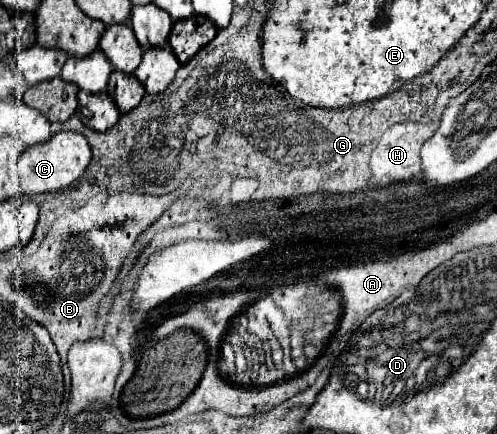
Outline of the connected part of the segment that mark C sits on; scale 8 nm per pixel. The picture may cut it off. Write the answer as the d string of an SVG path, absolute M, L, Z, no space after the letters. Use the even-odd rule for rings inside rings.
M61 130L53 134L49 140L23 148L19 154L21 164L21 190L25 194L41 194L41 192L57 192L73 184L87 168L91 160L91 148L85 136L73 130Z

